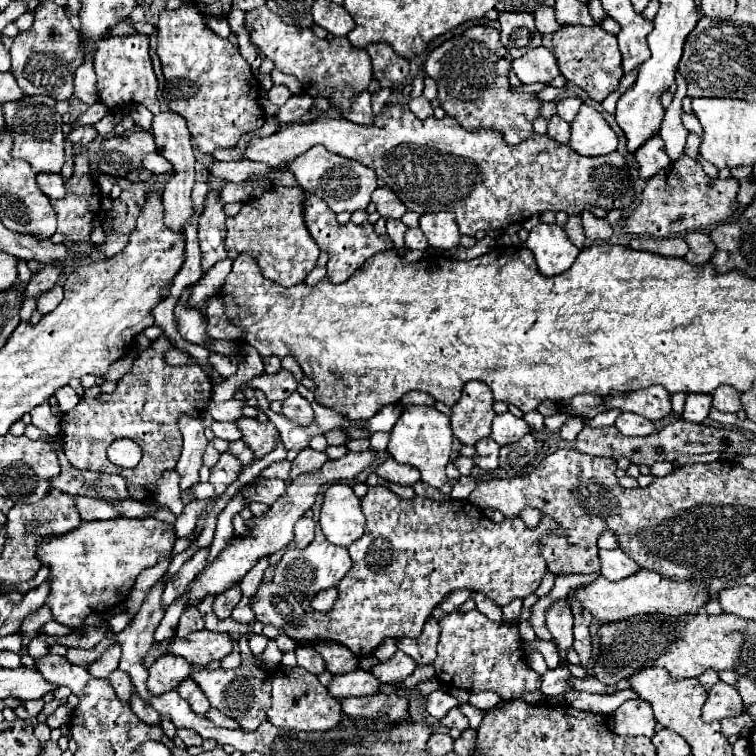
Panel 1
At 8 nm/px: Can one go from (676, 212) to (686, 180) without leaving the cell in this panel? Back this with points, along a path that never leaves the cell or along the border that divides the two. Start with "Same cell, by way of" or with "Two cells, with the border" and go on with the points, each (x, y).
Same cell, by way of (675, 211)

